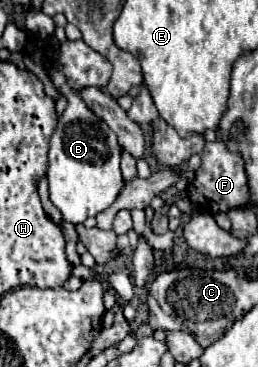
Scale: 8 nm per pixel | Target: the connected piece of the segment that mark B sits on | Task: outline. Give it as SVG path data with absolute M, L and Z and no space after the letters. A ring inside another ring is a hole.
M57 37L45 39L49 53L53 55L53 85L57 91L63 93L67 99L67 109L59 117L57 129L51 135L51 147L49 147L49 199L51 203L61 211L63 221L69 221L73 225L83 223L87 217L95 217L97 213L105 211L113 205L117 199L123 177L119 169L119 141L117 135L77 97L77 93L69 87L65 75L57 69L57 57L59 57L59 41Z

